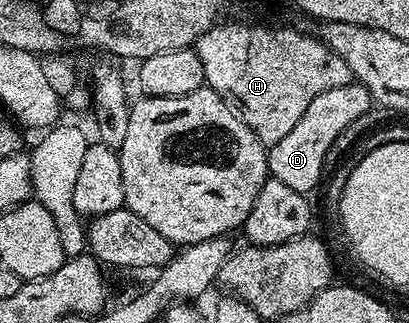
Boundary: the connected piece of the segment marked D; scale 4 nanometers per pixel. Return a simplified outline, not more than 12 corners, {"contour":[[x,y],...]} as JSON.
{"contour":[[356,81],[320,92],[268,150],[269,177],[309,195],[324,155],[372,109]]}

